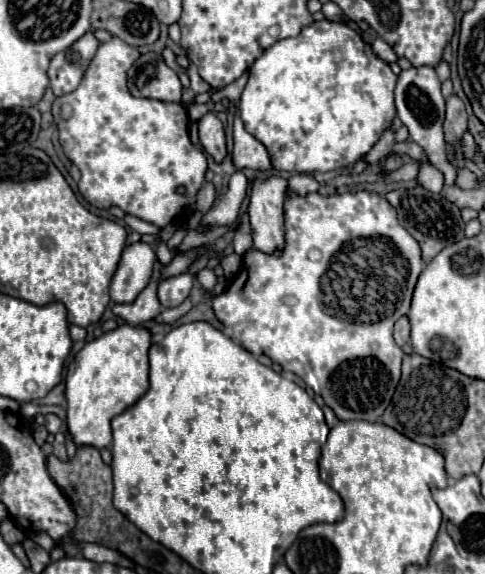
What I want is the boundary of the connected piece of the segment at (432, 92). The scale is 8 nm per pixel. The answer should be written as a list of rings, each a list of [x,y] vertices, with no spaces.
[[[411,67],[401,71],[395,85],[395,107],[397,115],[409,131],[409,139],[415,141],[429,157],[429,161],[443,171],[445,185],[453,185],[457,171],[447,163],[445,139],[443,139],[443,119],[445,119],[445,97],[441,95],[441,81],[433,67]]]

